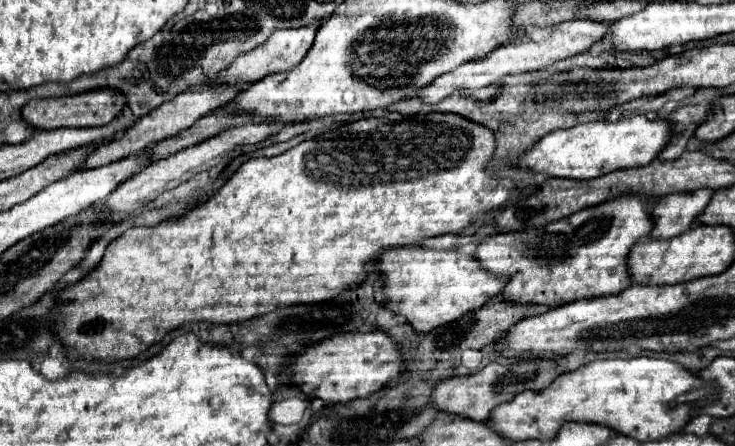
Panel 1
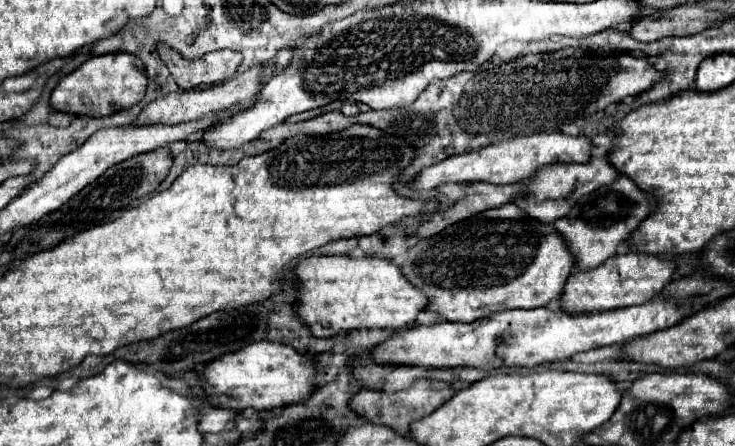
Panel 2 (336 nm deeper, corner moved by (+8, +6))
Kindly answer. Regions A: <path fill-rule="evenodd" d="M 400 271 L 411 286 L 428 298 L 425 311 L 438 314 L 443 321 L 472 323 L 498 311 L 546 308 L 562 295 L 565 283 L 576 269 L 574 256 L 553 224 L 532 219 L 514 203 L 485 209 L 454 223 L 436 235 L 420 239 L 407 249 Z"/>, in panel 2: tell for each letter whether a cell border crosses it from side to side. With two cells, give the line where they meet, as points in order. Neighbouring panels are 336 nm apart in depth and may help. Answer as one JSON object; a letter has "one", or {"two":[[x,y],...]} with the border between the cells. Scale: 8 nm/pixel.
{"A":"one"}

